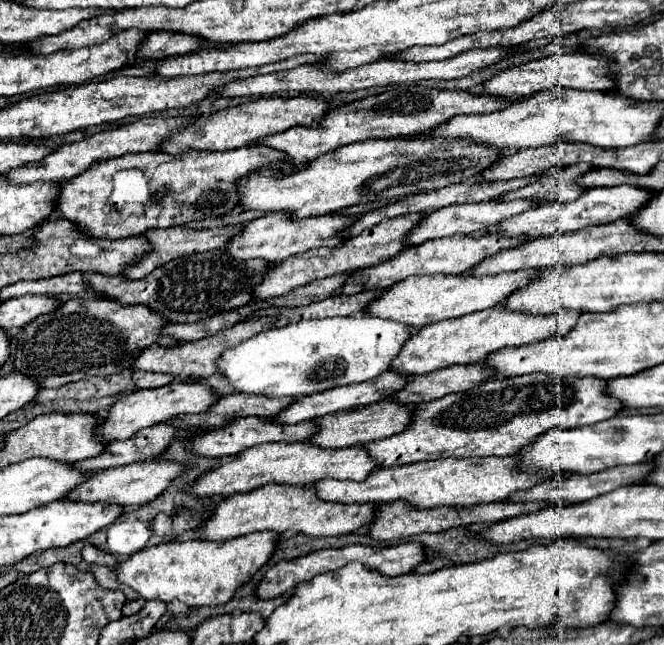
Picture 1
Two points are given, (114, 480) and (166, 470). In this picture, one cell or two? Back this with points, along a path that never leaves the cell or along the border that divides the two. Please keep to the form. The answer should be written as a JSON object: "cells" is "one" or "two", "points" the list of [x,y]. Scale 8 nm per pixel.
{"cells":"one","points":[[123,494]]}

